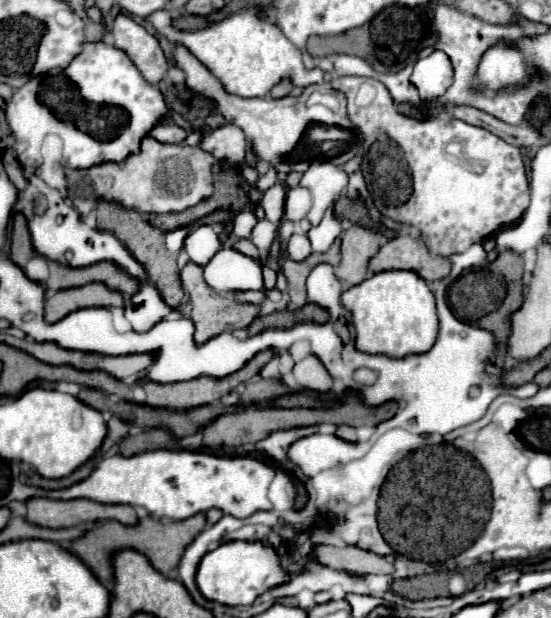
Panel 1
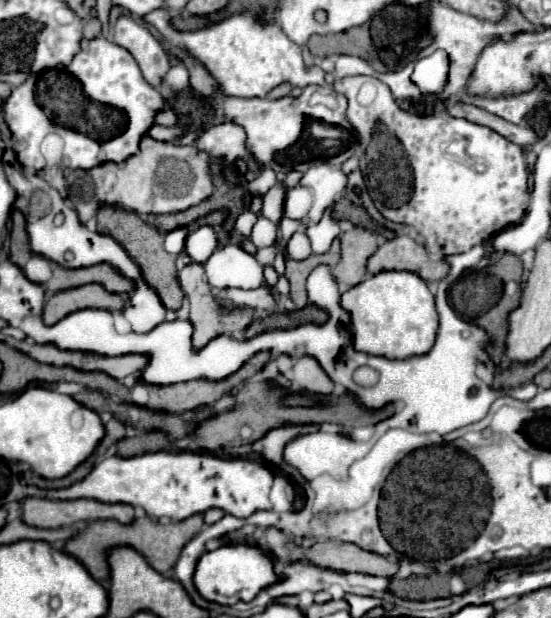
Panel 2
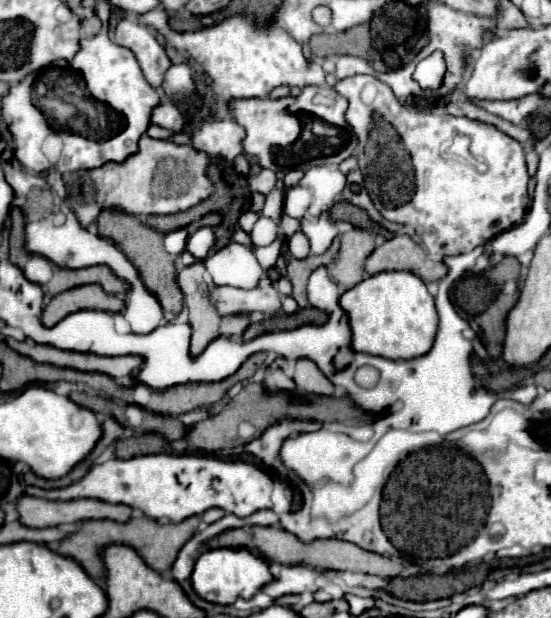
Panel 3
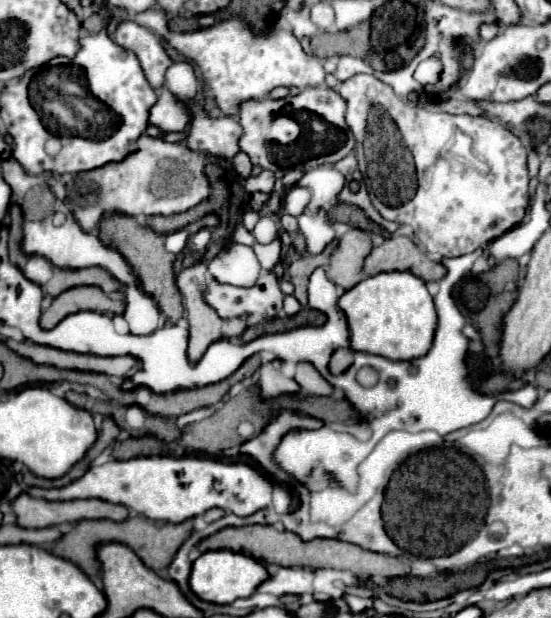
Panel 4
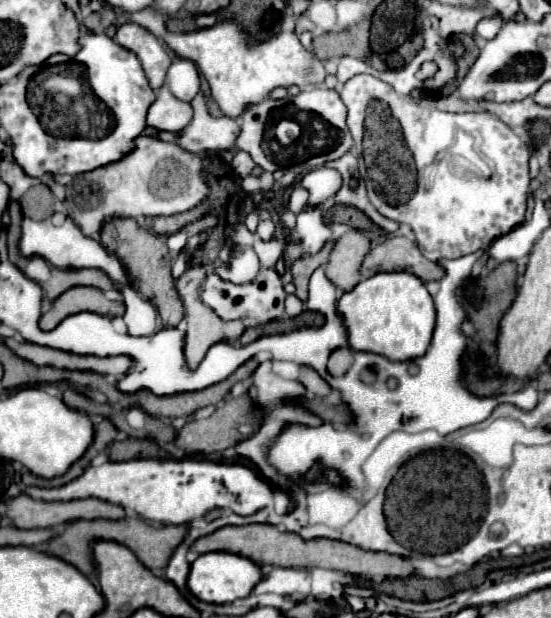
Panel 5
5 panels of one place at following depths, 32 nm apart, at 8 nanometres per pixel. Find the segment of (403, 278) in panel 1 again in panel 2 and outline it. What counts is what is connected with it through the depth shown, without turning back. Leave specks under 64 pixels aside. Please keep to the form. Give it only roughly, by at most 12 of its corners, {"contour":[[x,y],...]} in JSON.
{"contour":[[378,272],[342,294],[354,348],[424,354],[434,296],[414,272]]}

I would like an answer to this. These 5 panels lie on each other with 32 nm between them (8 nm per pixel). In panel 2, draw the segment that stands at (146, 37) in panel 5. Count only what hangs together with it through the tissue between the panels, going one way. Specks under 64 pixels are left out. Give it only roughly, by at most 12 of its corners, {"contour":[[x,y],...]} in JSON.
{"contour":[[120,16],[114,44],[134,56],[160,86],[170,62],[144,24]]}

